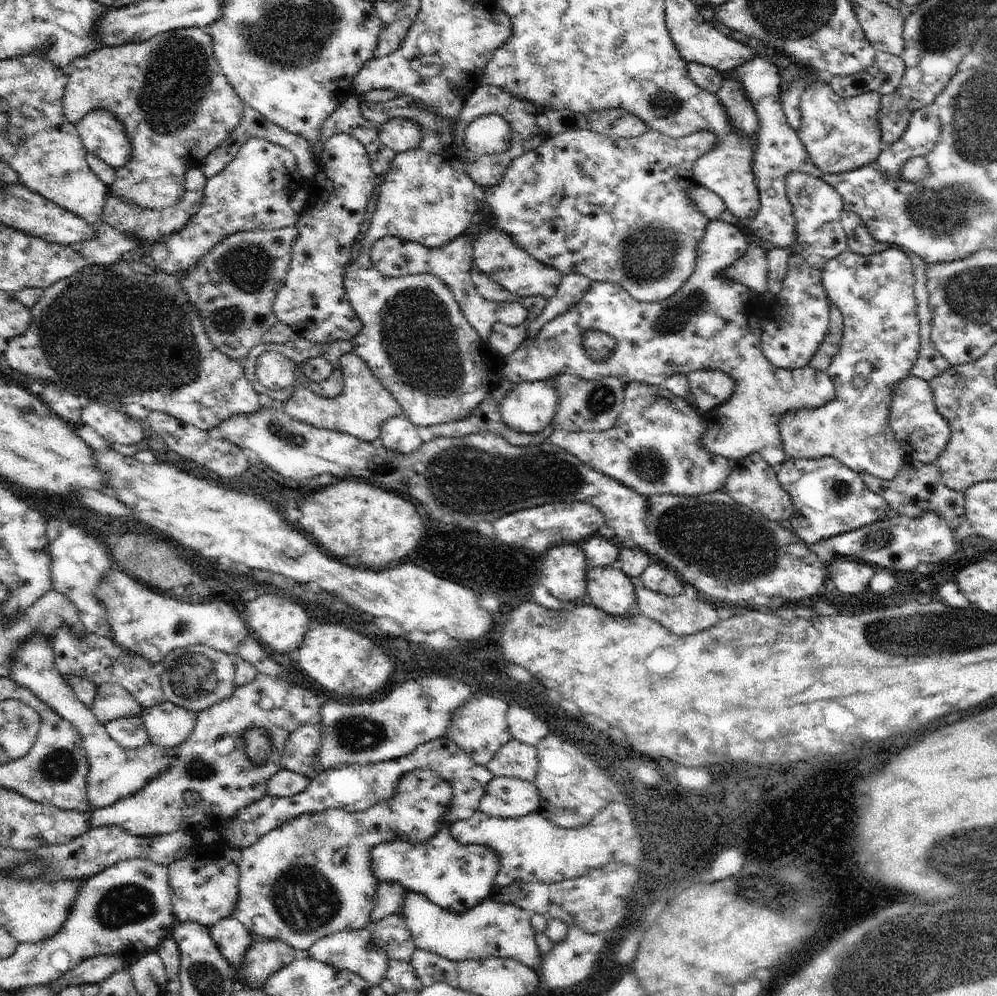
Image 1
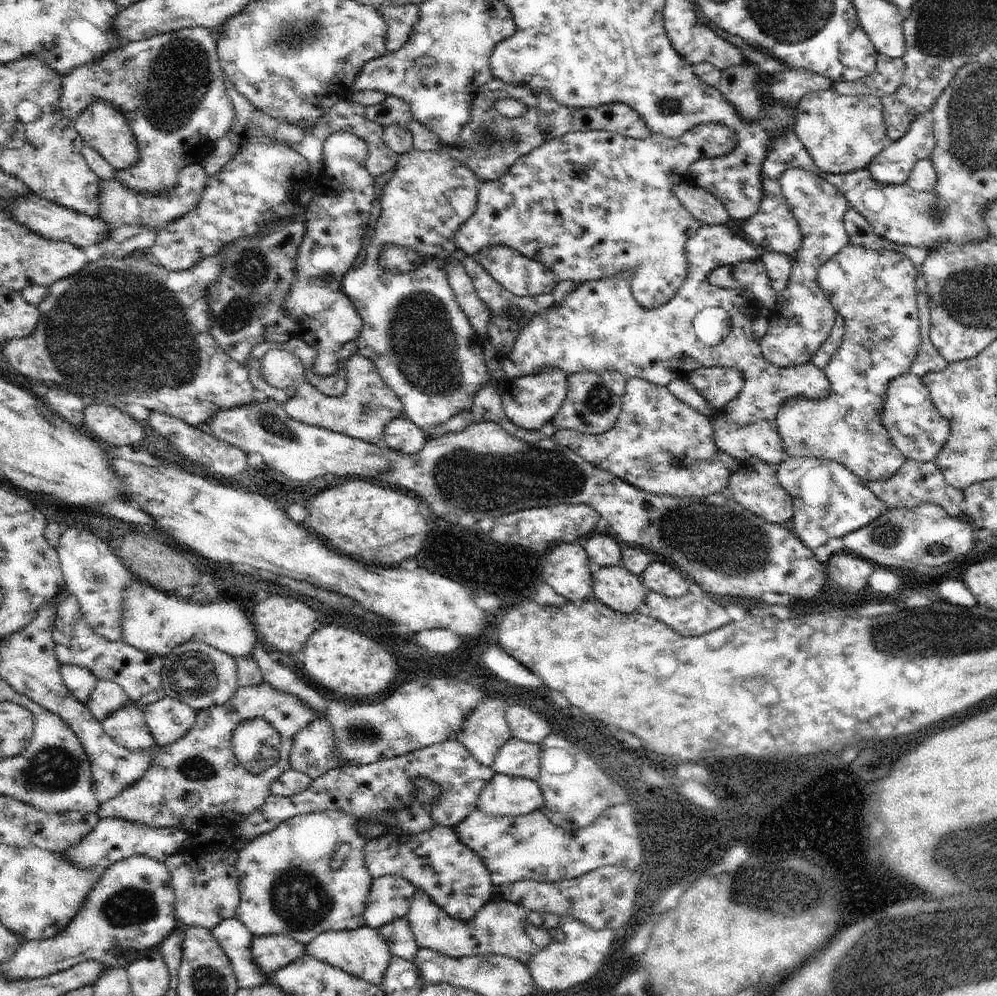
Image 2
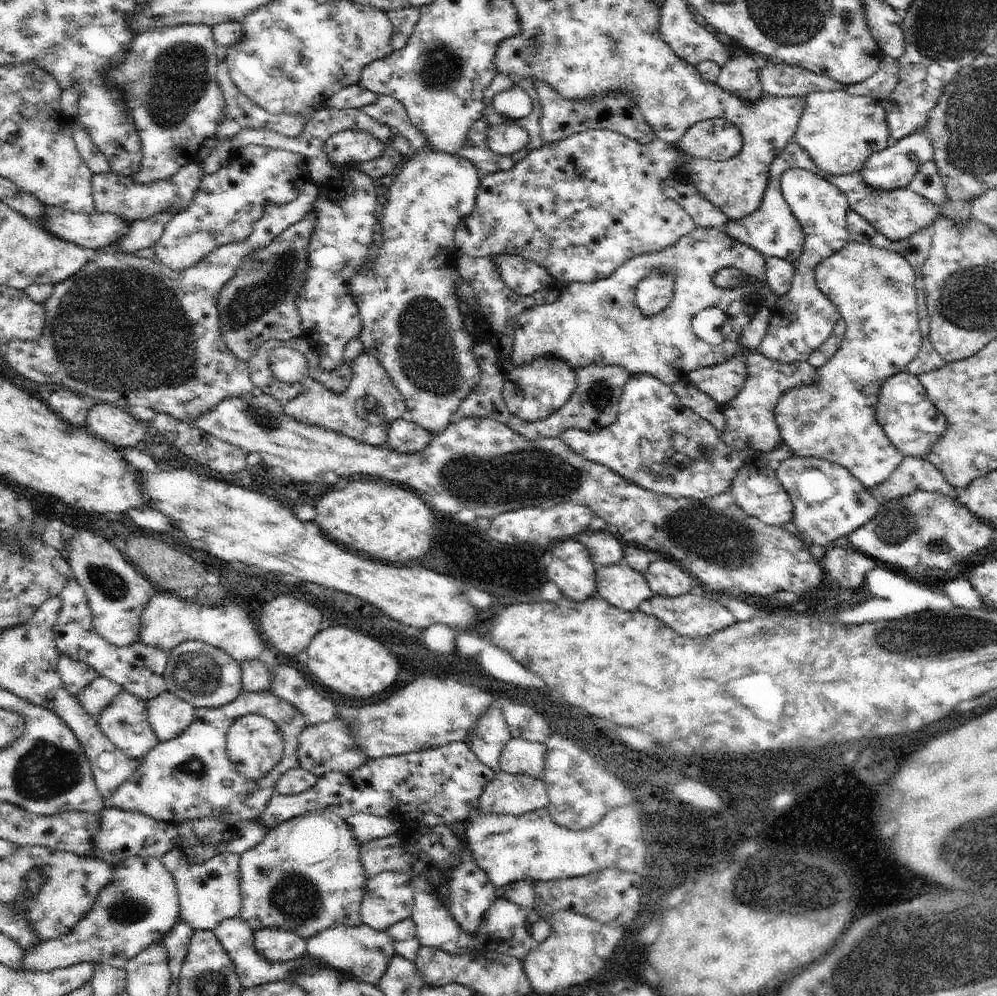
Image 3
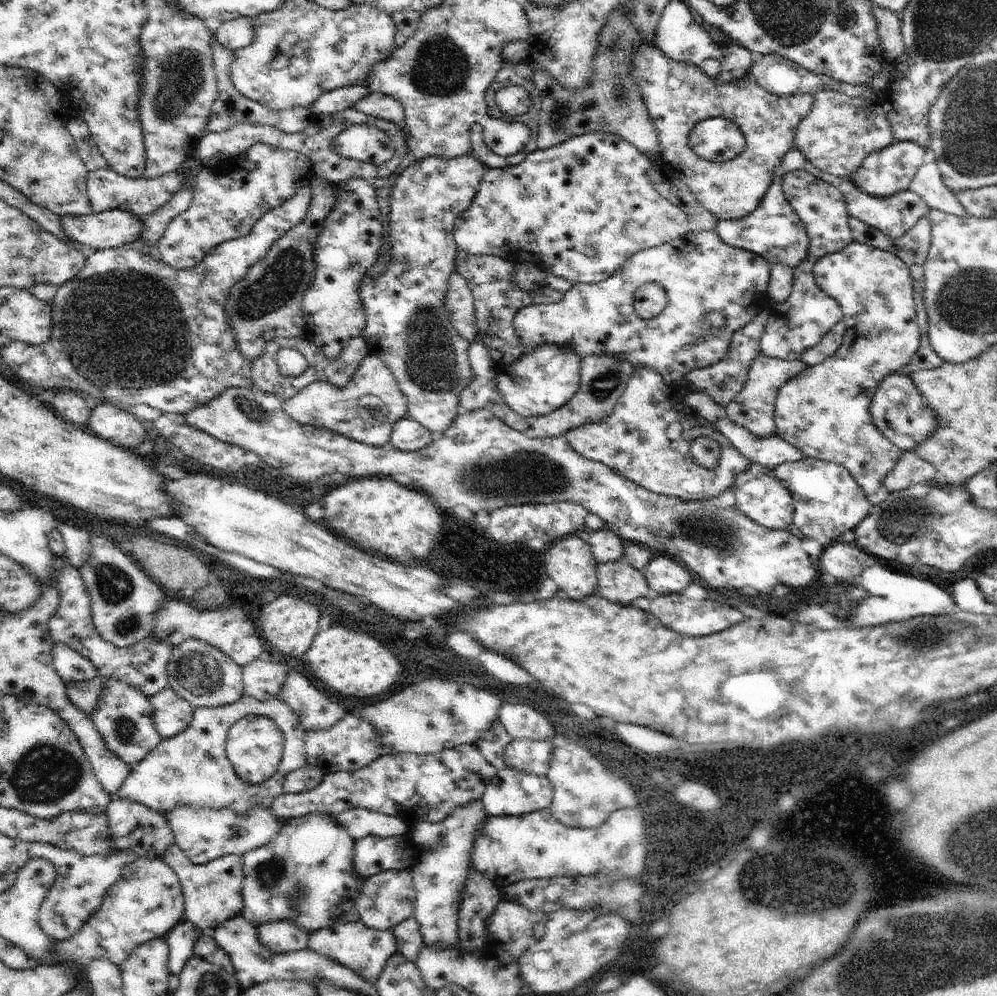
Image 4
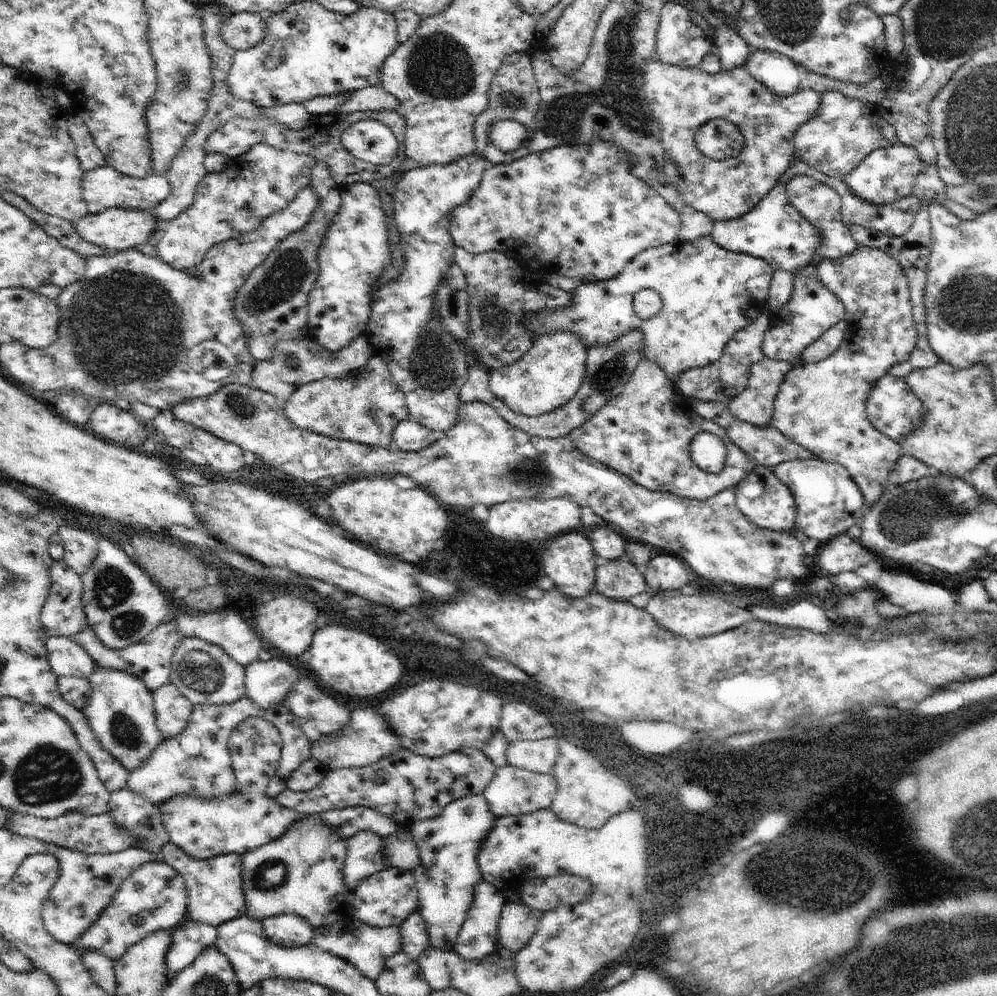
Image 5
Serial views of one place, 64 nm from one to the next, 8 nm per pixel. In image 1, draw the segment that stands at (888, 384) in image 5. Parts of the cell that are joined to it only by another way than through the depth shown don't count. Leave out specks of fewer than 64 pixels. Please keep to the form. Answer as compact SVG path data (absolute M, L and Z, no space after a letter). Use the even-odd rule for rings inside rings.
M913 376L895 384L895 394L889 412L889 428L893 430L901 450L905 450L907 454L905 460L921 462L921 464L935 462L951 438L949 424L935 410L933 388L929 386L929 382Z

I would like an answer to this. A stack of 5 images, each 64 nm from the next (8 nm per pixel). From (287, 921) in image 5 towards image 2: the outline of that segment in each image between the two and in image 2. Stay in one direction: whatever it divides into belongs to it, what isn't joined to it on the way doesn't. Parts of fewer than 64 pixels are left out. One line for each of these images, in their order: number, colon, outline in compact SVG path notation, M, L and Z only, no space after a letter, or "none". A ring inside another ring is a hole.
2: M253 936L251 958L261 974L273 976L277 970L301 958L305 946L287 936Z
3: M259 930L253 934L253 942L269 964L297 962L307 954L307 940L285 930Z
4: M269 922L257 928L257 938L271 954L291 954L307 948L309 932L291 922Z

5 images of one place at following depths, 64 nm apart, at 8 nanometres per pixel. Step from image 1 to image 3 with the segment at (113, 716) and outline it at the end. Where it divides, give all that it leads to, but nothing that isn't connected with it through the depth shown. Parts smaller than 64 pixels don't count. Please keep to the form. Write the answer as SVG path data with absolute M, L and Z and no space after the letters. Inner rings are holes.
M97 678L89 688L85 688L77 698L95 718L103 716L105 710L123 694L123 686L111 678Z

